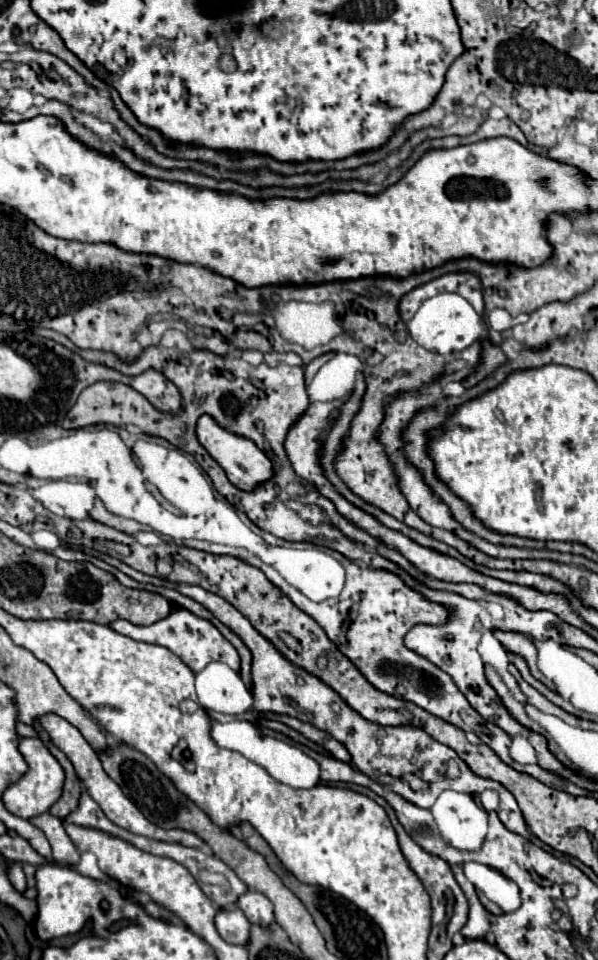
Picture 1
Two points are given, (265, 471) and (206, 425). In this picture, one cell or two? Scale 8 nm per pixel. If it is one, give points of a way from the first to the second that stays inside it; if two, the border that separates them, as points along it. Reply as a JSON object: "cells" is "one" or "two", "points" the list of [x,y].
{"cells":"one","points":[[227,446]]}

